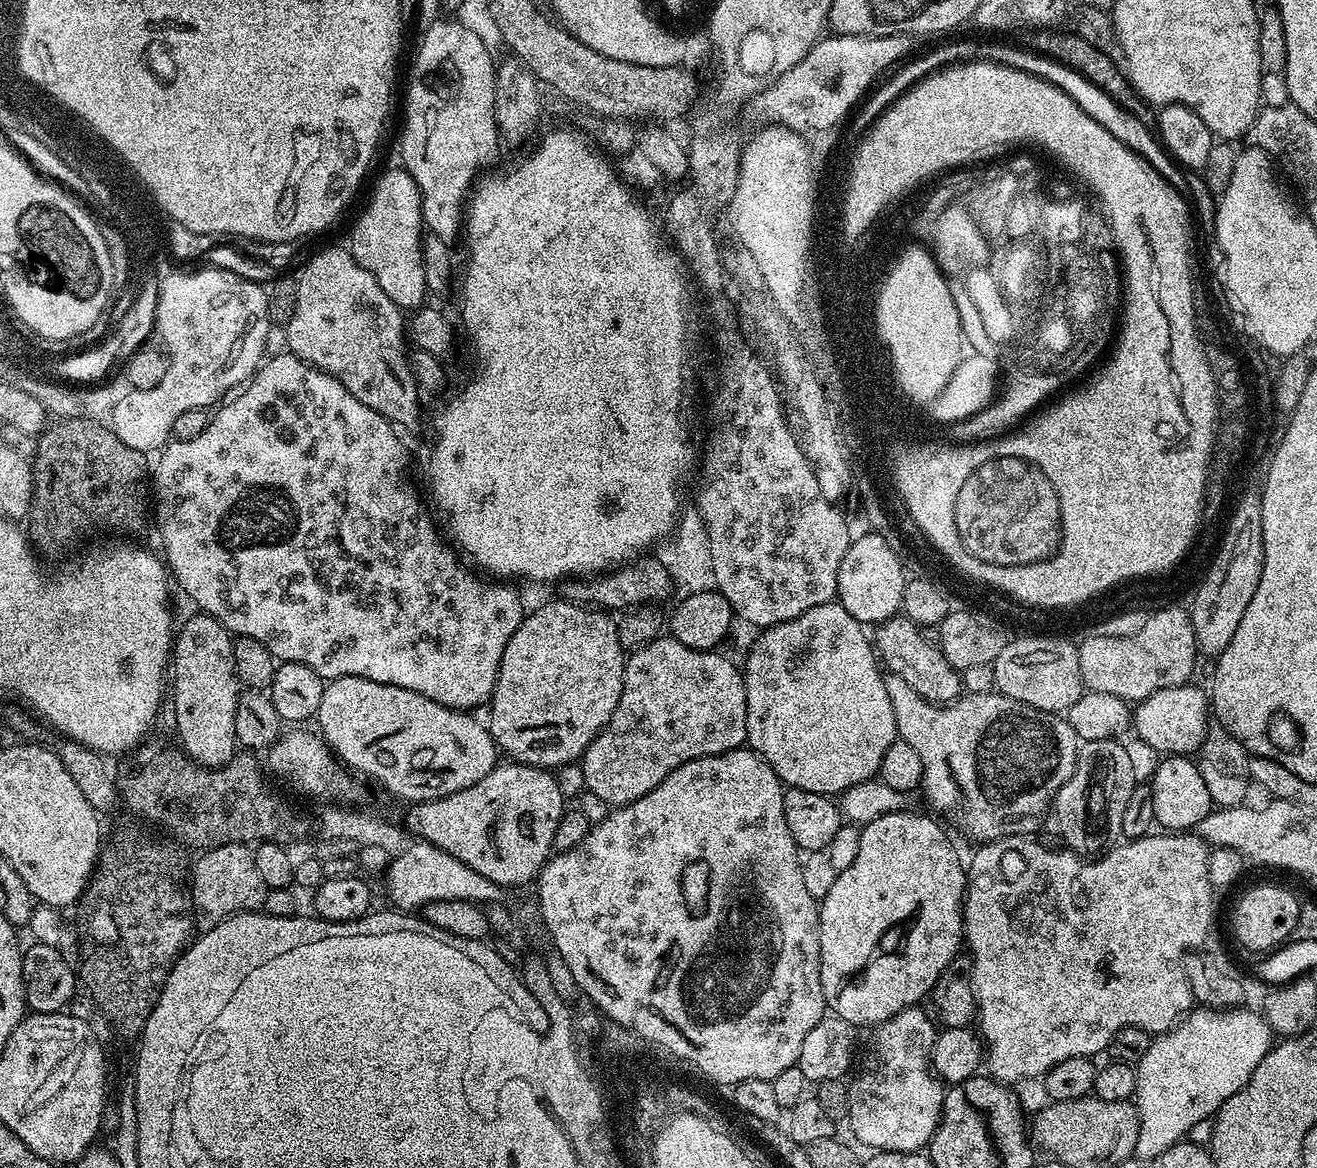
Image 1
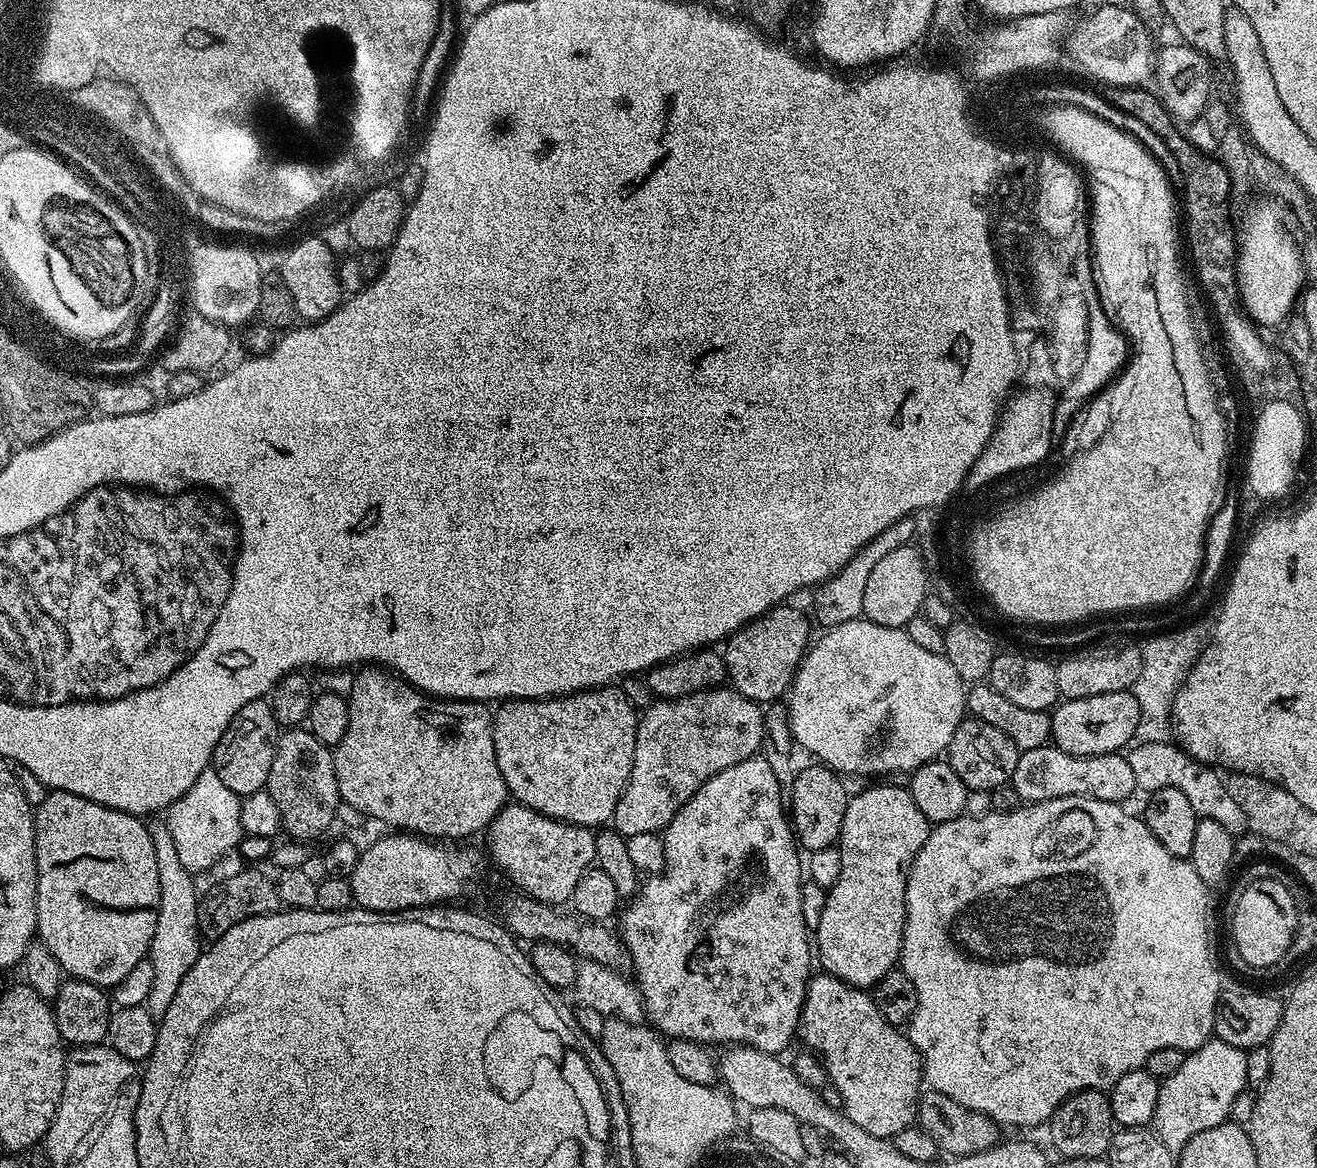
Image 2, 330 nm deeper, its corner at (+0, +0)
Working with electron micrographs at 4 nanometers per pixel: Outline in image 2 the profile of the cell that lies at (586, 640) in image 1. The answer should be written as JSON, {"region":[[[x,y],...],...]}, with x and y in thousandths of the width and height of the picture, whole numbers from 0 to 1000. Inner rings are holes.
{"region":[[[471,587],[446,589],[443,592],[433,592],[430,596],[418,596],[415,599],[382,600],[376,607],[374,615],[374,628],[375,628],[375,649],[378,649],[378,659],[381,659],[381,666],[386,674],[386,682],[393,688],[398,688],[400,692],[411,695],[412,699],[428,702],[431,705],[438,705],[440,709],[453,711],[461,706],[469,690],[469,683],[472,683],[472,676],[475,673],[475,670],[478,666],[478,659],[481,656],[484,616],[484,608],[475,598],[474,590]]]}

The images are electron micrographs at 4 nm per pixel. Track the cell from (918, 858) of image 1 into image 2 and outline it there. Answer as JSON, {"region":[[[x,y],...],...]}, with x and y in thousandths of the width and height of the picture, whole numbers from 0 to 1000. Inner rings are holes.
{"region":[[[668,671],[646,682],[642,690],[642,700],[639,700],[639,711],[636,725],[639,731],[639,748],[636,755],[628,761],[627,779],[618,795],[618,815],[628,835],[636,837],[649,846],[661,847],[663,842],[681,828],[688,789],[688,755],[689,746],[696,737],[697,728],[703,721],[706,706],[703,697],[694,690],[694,683],[689,674],[680,675],[677,671]]]}

